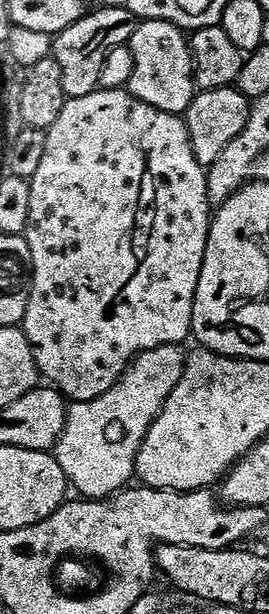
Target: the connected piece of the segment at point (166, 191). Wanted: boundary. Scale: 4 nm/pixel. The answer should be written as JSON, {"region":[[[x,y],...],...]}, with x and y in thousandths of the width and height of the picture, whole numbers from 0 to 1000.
{"region":[[[368,143],[323,156],[245,164],[234,182],[219,182],[219,195],[204,195],[204,202],[190,202],[175,213],[175,254],[160,254],[145,280],[130,280],[130,287],[104,292],[104,300],[115,306],[115,352],[86,386],[108,397],[123,425],[123,467],[108,477],[86,536],[123,568],[149,614],[171,624],[193,625],[245,650],[271,655],[353,651],[394,642],[465,609],[494,585],[532,573],[706,555],[725,476],[740,469],[740,450],[755,443],[755,423],[777,389],[777,285],[766,272],[740,267],[710,241],[710,221],[688,207],[684,191],[591,182],[591,176],[561,176],[561,169],[520,166],[476,145]]]}

